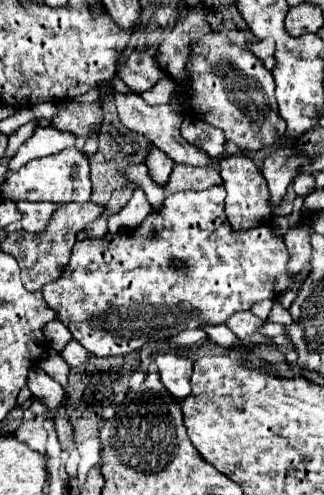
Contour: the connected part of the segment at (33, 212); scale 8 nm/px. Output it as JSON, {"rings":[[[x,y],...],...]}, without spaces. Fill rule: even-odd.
{"rings":[[[17,203],[17,209],[21,213],[21,225],[25,231],[29,233],[39,233],[45,229],[51,213],[55,211],[57,205],[53,203],[41,203],[41,207],[37,203]]]}

